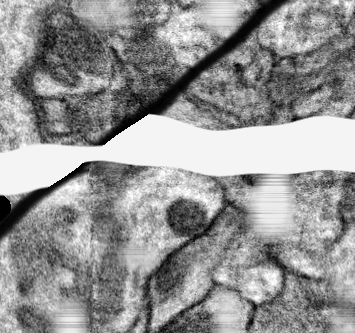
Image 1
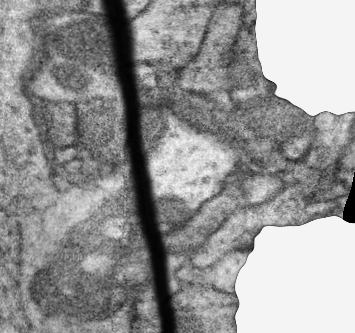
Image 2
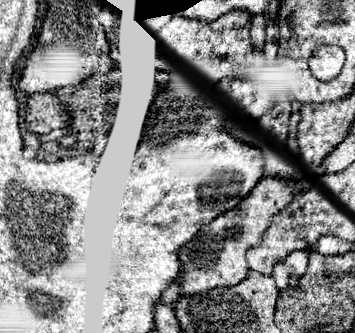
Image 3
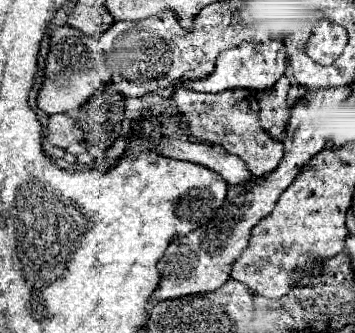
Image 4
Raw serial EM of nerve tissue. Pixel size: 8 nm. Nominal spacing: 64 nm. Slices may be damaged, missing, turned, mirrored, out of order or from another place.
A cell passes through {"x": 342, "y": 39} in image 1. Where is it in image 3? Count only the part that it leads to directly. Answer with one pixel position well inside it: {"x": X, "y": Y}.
{"x": 324, "y": 125}

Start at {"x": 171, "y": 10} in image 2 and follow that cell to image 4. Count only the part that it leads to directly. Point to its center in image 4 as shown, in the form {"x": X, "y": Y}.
{"x": 148, "y": 55}

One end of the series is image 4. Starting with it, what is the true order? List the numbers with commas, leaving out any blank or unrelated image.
4, 3, 1, 2

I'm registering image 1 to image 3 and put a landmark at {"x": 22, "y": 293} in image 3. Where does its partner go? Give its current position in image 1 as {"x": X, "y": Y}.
{"x": 14, "y": 313}

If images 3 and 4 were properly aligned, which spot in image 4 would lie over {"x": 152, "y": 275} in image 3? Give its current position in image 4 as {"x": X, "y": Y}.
{"x": 127, "y": 288}

